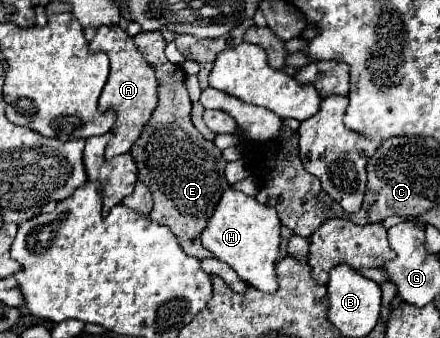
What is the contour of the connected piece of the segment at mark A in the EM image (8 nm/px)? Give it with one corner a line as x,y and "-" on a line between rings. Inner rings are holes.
120,25
118,27
98,27
94,39
90,41
90,49
104,51
110,59
110,77
100,95
100,107
116,109
116,113
118,113
116,123
112,127
114,139
106,147
106,159
112,161
114,155
122,155
122,153
130,151
134,141
140,137
142,127
152,117
156,103
158,103
158,81
156,81
156,73
150,67
150,63
134,47
134,39

